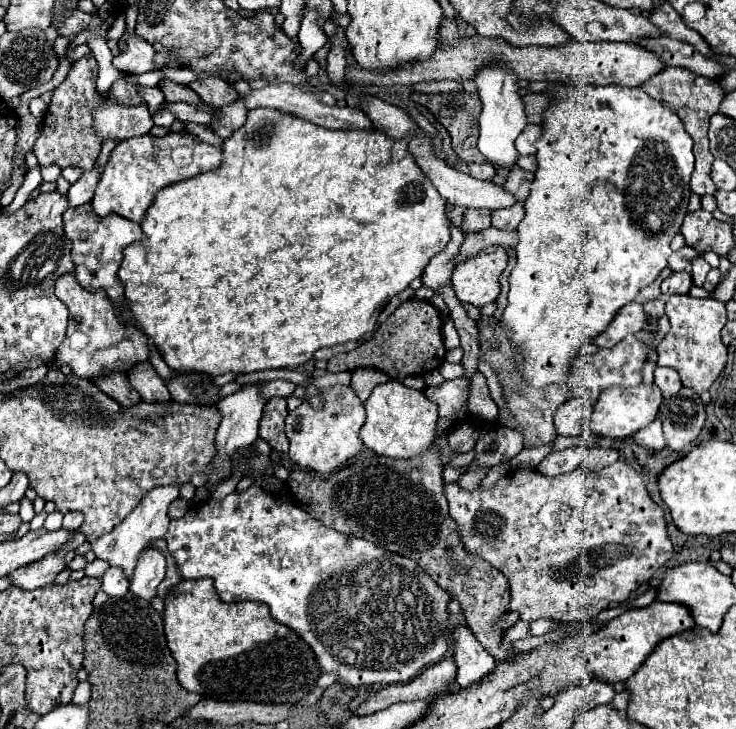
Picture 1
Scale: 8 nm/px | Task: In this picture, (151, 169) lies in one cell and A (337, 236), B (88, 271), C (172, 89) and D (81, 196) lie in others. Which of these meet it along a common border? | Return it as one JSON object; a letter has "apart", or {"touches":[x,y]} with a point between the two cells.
{"A":{"touches":[182,180]},"B":{"touches":[112,213]},"C":"apart","D":{"touches":[96,187]}}

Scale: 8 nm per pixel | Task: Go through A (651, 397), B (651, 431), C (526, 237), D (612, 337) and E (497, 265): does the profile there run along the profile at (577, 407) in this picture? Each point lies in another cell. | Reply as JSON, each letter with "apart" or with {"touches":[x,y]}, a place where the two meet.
{"A":{"touches":[587,418]},"B":"apart","C":{"touches":[562,404]},"D":"apart","E":"apart"}

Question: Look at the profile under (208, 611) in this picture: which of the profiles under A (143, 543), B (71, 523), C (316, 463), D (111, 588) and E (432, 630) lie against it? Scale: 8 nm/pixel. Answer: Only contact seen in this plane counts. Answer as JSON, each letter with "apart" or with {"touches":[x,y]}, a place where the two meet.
{"A":"apart","B":"apart","C":"apart","D":"apart","E":{"touches":[268,610]}}

